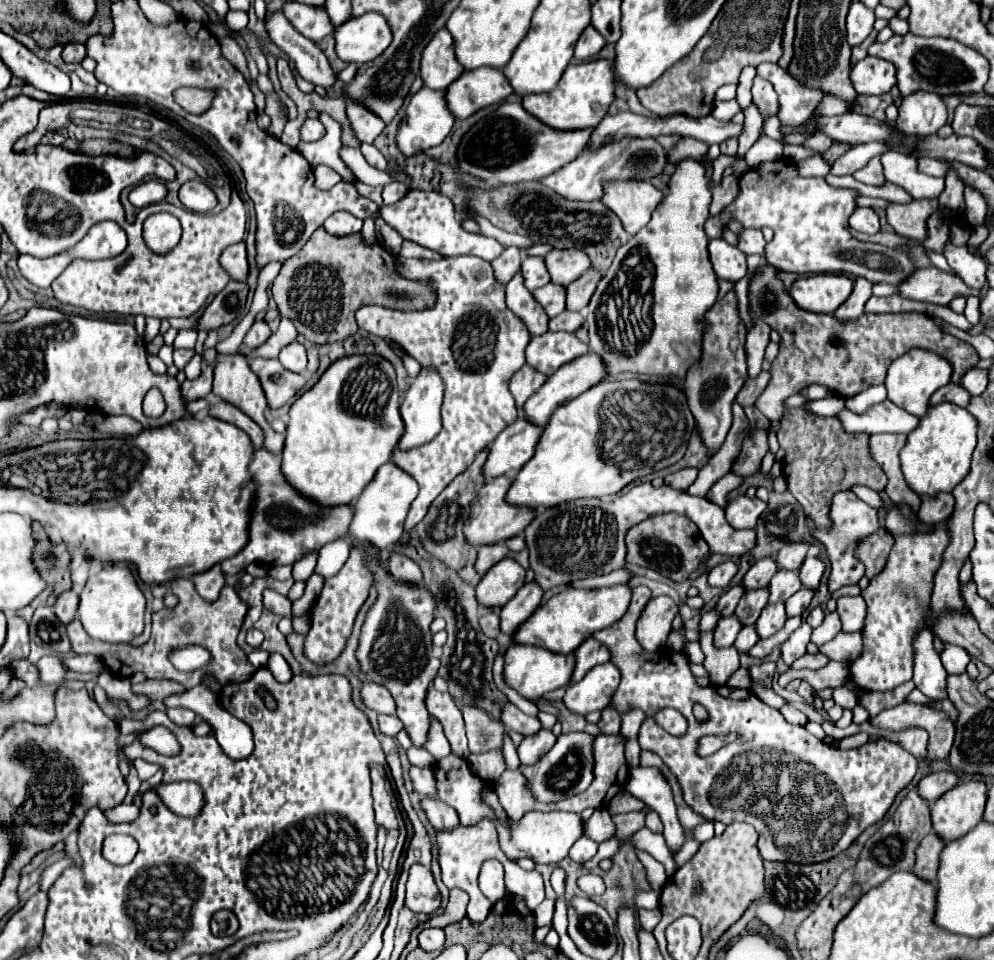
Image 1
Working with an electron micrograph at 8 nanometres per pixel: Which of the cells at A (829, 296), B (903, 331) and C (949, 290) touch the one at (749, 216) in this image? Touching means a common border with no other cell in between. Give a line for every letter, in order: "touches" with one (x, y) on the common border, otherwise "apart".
A: touches (826, 272)
B: touches (772, 265)
C: touches (908, 277)

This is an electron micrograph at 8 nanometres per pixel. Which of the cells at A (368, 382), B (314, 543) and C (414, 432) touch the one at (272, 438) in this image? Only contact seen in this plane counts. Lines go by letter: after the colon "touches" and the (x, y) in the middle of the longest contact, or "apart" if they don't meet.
A: touches (283, 444)
B: touches (271, 451)
C: apart

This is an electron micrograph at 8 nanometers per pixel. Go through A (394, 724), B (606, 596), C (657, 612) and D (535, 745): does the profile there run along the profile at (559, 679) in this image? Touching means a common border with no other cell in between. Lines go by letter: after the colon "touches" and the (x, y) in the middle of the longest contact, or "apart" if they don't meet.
A: apart
B: touches (544, 648)
C: apart
D: apart

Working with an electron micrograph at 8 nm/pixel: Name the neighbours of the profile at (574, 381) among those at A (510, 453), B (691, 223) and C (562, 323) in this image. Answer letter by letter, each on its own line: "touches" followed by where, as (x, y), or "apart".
A: touches (531, 420)
B: touches (601, 359)
C: apart

